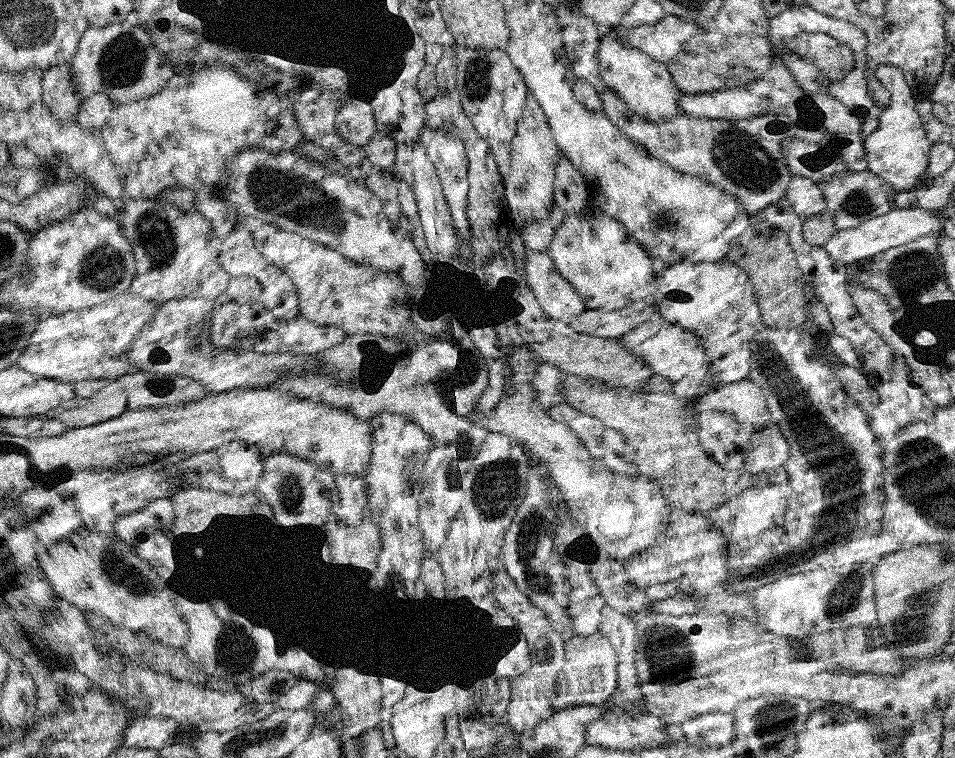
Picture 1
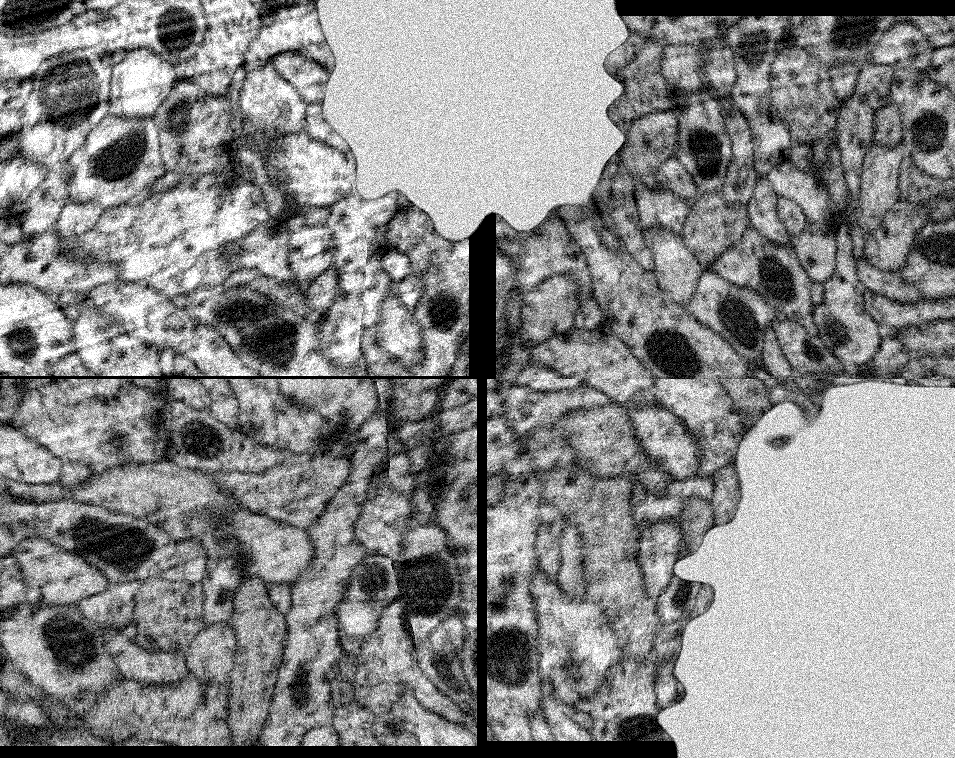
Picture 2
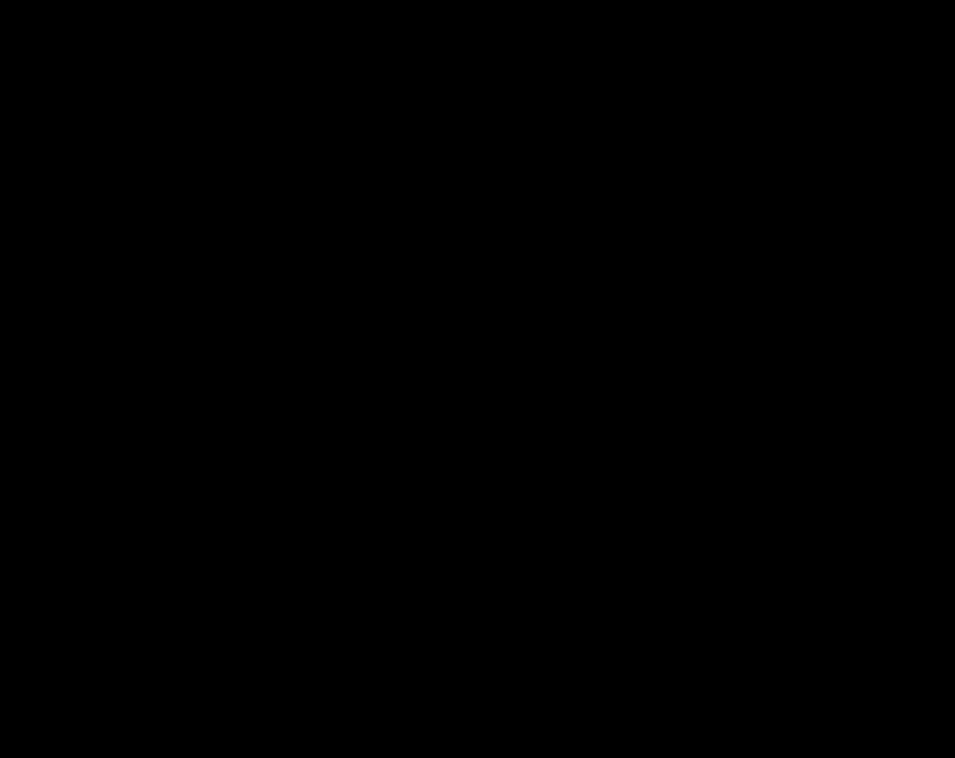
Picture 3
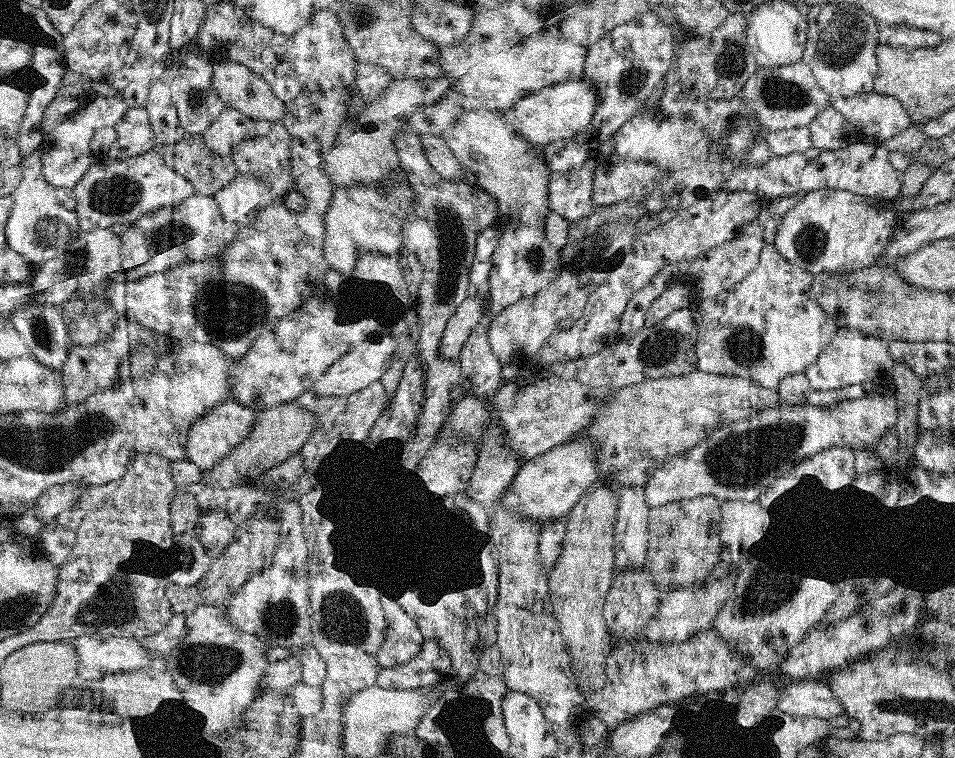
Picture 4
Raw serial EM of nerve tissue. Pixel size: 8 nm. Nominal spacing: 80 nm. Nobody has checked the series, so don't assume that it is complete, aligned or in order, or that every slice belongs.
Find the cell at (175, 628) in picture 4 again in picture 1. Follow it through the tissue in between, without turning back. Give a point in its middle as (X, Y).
(752, 519)

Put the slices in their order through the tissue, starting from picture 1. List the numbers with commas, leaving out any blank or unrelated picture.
1, 2, 4

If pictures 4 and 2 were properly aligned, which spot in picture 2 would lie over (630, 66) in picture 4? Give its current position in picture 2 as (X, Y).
(272, 127)

